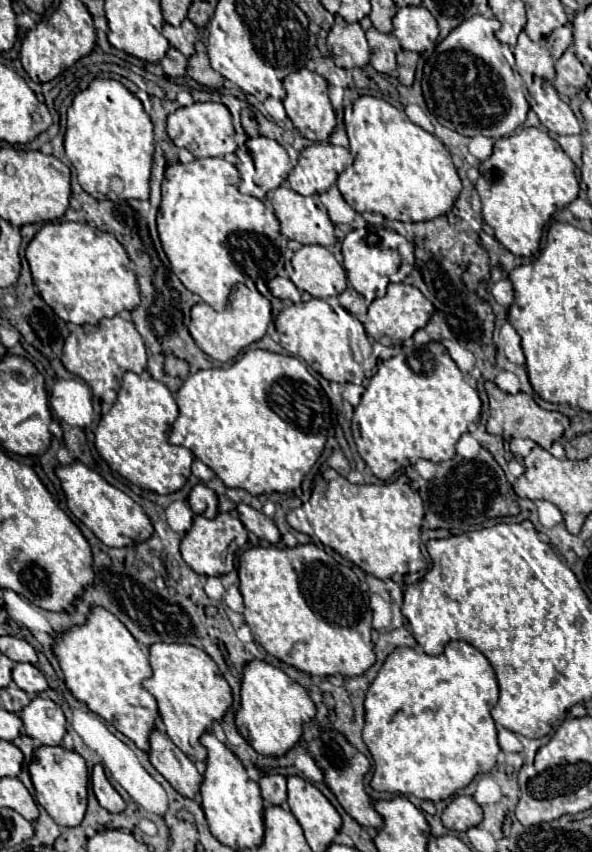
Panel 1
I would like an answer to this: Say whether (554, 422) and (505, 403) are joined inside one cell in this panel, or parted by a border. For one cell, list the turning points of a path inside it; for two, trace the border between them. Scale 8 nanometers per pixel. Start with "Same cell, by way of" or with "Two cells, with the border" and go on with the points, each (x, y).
Same cell, by way of (530, 413)

